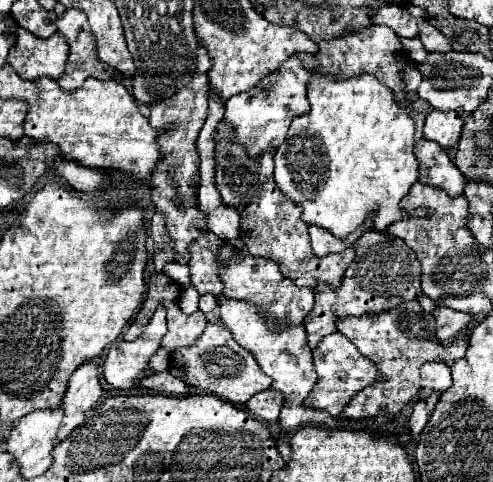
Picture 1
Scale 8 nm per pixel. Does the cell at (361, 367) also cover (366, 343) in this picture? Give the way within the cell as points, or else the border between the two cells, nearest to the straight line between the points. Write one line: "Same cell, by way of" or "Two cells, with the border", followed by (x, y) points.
Two cells, with the border (337, 332), (348, 337), (356, 346), (356, 349), (364, 357), (372, 361), (381, 375), (381, 380), (358, 391), (345, 404), (342, 413)

